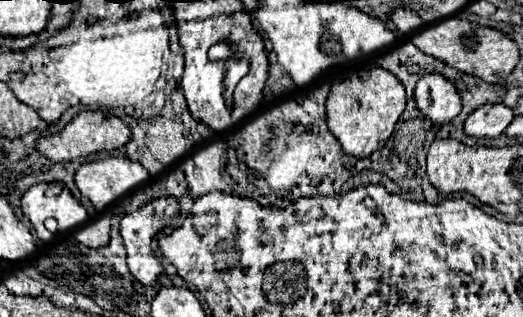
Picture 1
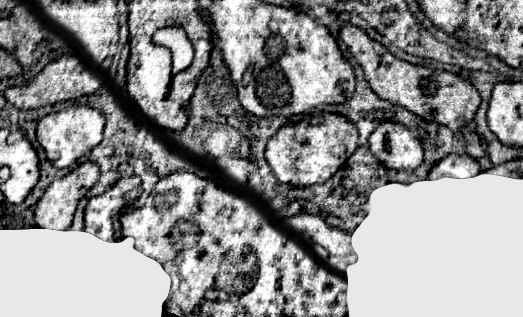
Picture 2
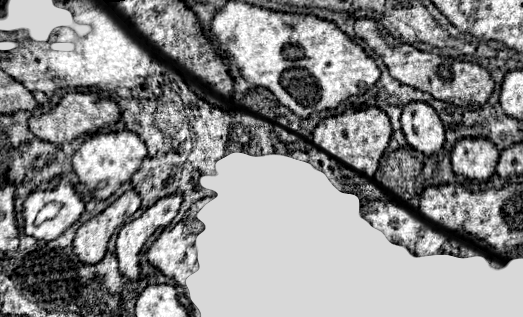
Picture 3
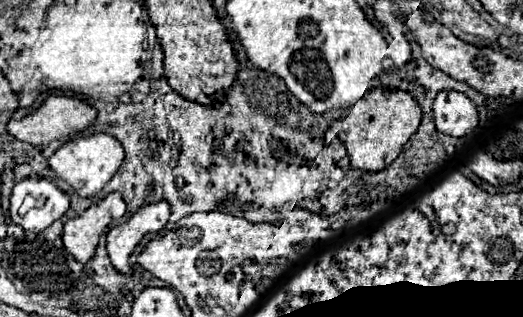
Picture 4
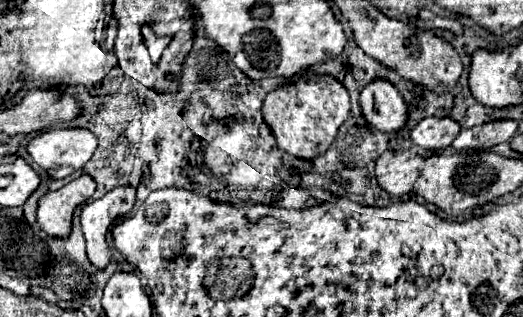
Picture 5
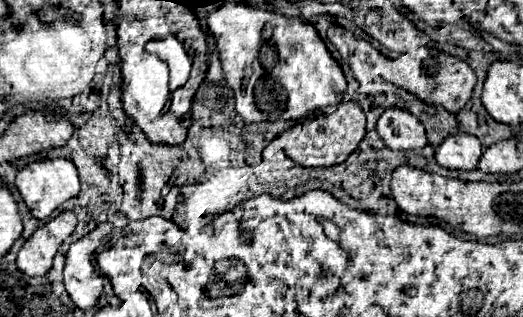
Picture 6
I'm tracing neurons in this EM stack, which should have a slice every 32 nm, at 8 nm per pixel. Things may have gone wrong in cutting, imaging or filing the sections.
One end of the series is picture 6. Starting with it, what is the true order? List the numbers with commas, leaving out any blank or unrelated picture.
6, 2, 1, 5, 3, 4

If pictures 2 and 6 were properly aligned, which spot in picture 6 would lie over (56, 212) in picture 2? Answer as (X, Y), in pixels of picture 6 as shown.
(38, 255)

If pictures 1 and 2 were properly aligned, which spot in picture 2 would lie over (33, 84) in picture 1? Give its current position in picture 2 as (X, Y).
(15, 22)

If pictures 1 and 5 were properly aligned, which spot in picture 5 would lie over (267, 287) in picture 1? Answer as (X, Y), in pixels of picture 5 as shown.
(211, 280)

